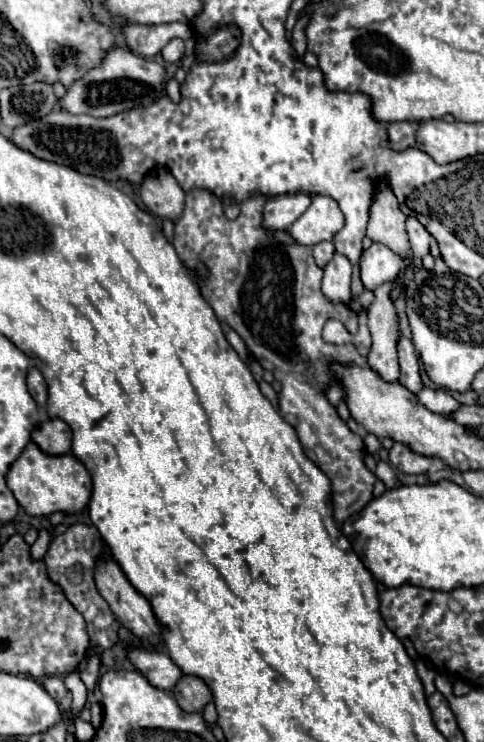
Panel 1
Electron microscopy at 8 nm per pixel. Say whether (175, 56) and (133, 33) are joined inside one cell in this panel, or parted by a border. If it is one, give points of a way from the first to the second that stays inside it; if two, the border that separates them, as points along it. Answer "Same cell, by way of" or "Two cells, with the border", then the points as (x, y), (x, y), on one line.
Two cells, with the border (159, 57), (161, 50), (163, 50), (163, 48), (173, 38), (182, 38), (184, 39), (184, 41), (188, 42)

